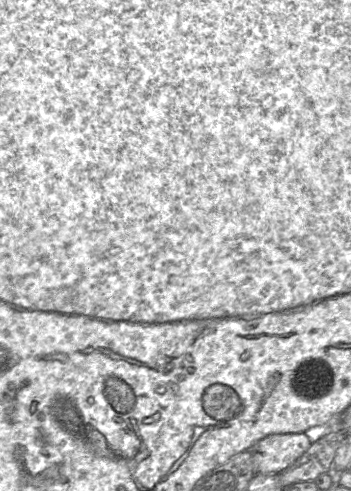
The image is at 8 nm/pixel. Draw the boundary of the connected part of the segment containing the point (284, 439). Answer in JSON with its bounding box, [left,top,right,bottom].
[250,431,313,474]

